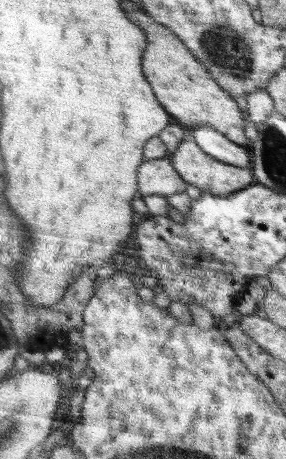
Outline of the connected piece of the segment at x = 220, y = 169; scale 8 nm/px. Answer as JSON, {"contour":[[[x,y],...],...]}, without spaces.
{"contour":[[[183,140],[168,157],[173,160],[173,167],[187,181],[190,181],[190,184],[194,184],[204,192],[214,193],[218,196],[228,196],[233,192],[249,187],[254,182],[254,178],[252,178],[253,171],[250,167],[240,168],[216,160],[196,144],[195,140]]]}

